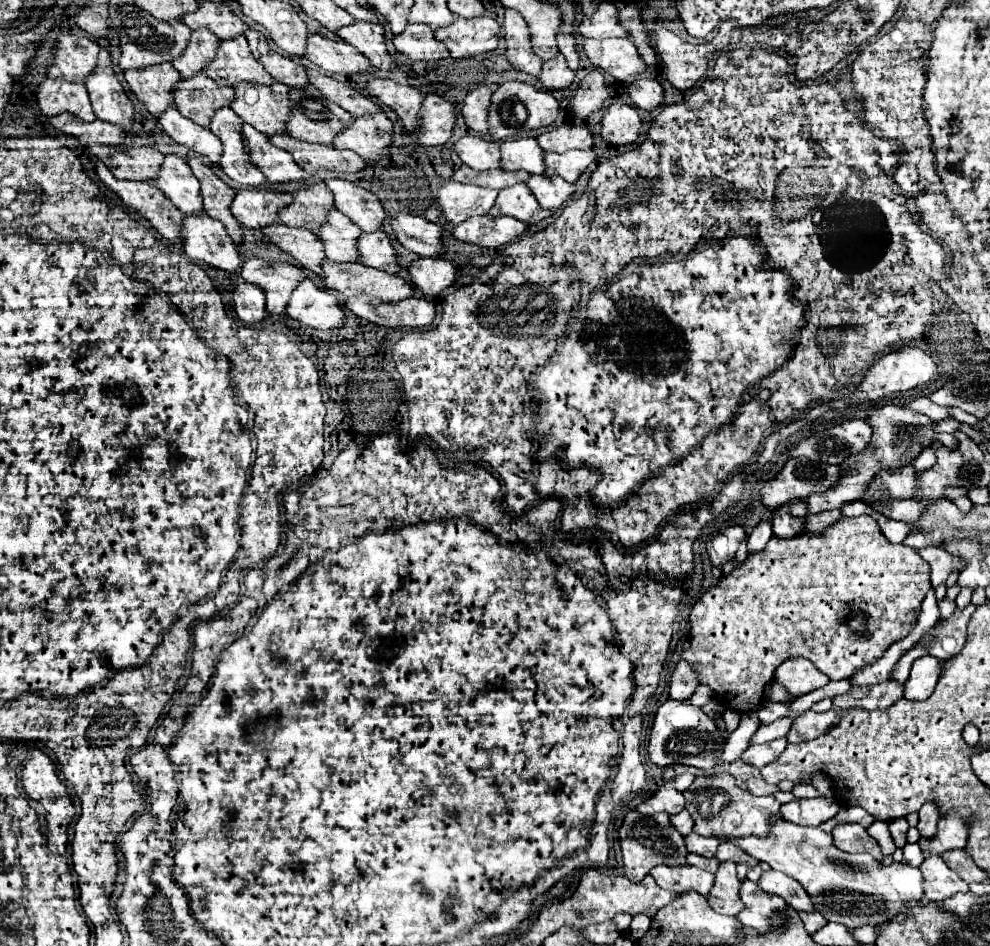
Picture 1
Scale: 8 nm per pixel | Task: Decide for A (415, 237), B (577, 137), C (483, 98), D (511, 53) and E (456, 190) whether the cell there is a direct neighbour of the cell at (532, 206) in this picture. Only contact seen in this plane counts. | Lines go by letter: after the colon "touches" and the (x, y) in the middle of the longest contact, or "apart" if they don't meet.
A: apart
B: apart
C: apart
D: apart
E: touches (494, 202)

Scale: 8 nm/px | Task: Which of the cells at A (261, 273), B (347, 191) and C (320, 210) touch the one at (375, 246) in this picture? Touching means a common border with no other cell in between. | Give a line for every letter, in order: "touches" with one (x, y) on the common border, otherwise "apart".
A: apart
B: touches (371, 232)
C: apart

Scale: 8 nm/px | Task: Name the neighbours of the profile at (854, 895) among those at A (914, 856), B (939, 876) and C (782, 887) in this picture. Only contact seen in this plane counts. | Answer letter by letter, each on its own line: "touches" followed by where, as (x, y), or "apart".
A: touches (909, 864)
B: touches (922, 883)
C: touches (799, 883)

